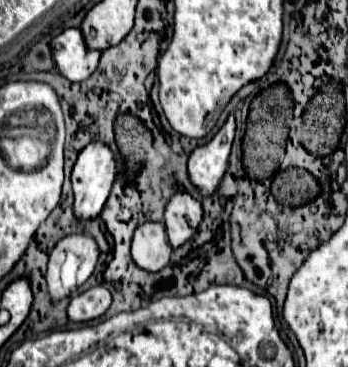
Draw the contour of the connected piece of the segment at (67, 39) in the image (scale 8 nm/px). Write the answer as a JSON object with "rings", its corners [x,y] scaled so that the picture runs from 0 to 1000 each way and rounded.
{"rings":[[[195,76],[149,109],[149,163],[167,196],[201,223],[247,218],[282,180],[287,142],[253,136],[224,76]]]}

